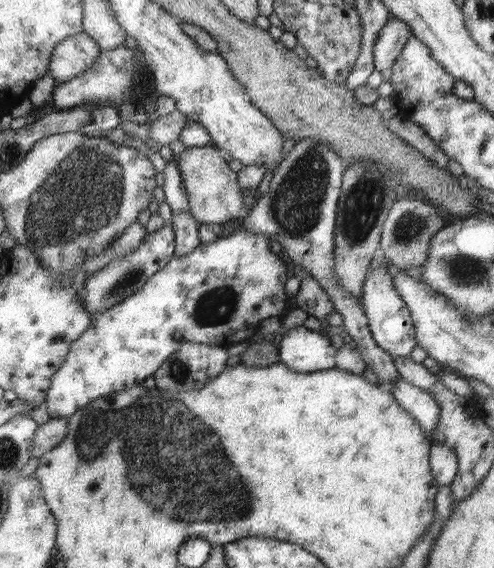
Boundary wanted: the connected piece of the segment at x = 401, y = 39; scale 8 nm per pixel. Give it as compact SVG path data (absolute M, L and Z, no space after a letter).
M390 17L389 22L377 33L374 46L374 65L378 71L393 67L406 47L412 30L401 19Z

